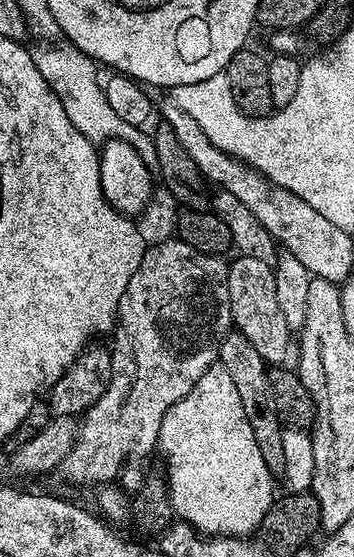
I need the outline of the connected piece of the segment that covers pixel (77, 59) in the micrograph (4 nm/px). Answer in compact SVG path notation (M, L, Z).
M70 44L51 45L44 53L36 52L34 54L37 63L37 71L45 75L45 83L49 83L51 90L61 99L65 107L65 115L69 115L69 123L81 131L89 140L102 143L105 141L127 141L132 147L139 152L141 159L148 167L154 166L155 145L149 138L143 134L142 128L130 125L113 111L109 105L109 99L105 99L103 90L103 81L99 77L100 70L96 62L86 57L79 49L72 47Z

